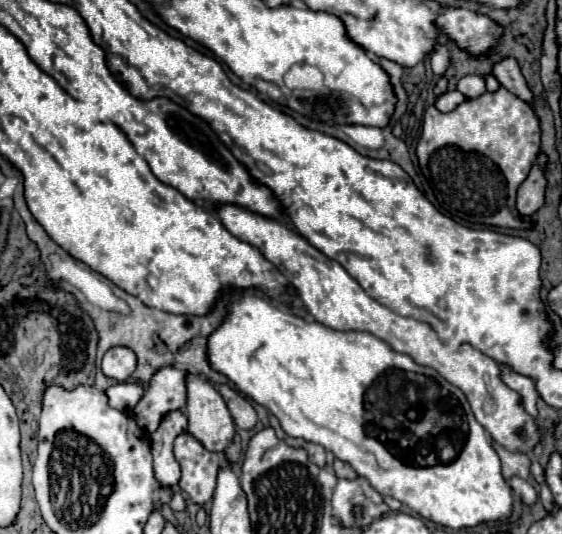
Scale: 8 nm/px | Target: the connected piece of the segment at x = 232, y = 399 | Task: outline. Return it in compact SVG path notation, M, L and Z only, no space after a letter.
M221 386L221 396L227 402L227 408L229 408L237 428L249 430L249 428L253 428L257 424L257 412L253 410L251 402L245 396L241 396L239 392L235 392L229 386Z

